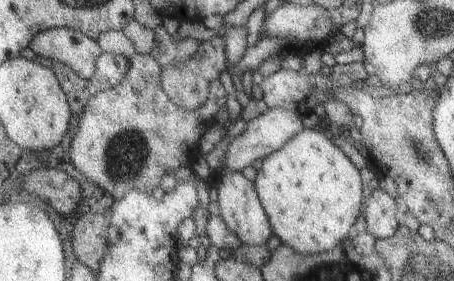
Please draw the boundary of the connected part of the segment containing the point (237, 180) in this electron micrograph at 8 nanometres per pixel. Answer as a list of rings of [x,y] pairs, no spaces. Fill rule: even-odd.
[[[224,171],[216,186],[218,193],[219,218],[225,223],[229,232],[232,232],[244,245],[260,245],[267,242],[271,234],[266,214],[258,201],[253,182],[249,182],[240,171]]]

